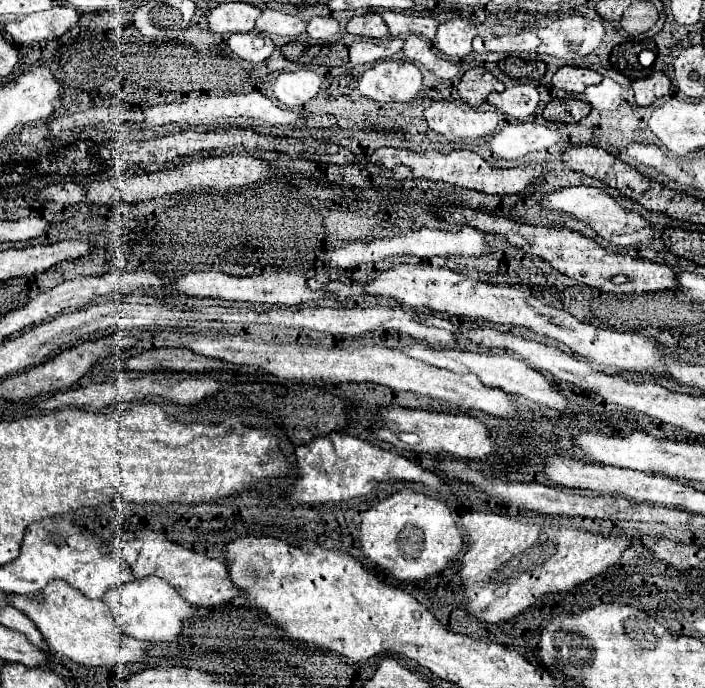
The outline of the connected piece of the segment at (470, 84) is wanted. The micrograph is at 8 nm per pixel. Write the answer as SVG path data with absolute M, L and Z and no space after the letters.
M477 67L477 69L469 69L463 75L463 79L459 83L459 97L467 105L477 107L477 105L485 103L489 93L503 91L503 89L505 89L505 85L499 79L495 79L487 69Z

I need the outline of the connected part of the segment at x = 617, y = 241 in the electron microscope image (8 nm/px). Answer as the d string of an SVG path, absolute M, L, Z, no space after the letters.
M577 185L577 187L541 189L541 191L539 189L531 189L531 195L547 211L559 211L559 213L567 213L571 217L577 217L579 221L587 223L597 235L601 235L605 241L609 241L613 245L633 245L633 247L637 247L637 245L651 243L651 225L641 215L621 209L615 203L615 199L605 195L601 189Z

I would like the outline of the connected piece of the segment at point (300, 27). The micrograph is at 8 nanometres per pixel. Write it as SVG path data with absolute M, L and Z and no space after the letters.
M265 10L265 13L257 19L255 29L261 33L267 33L269 37L295 37L303 33L307 27L305 21L301 21L295 15L283 15L279 11Z

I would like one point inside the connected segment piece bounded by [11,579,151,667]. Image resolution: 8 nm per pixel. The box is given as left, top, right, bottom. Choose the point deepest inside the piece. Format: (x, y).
(82, 629)

